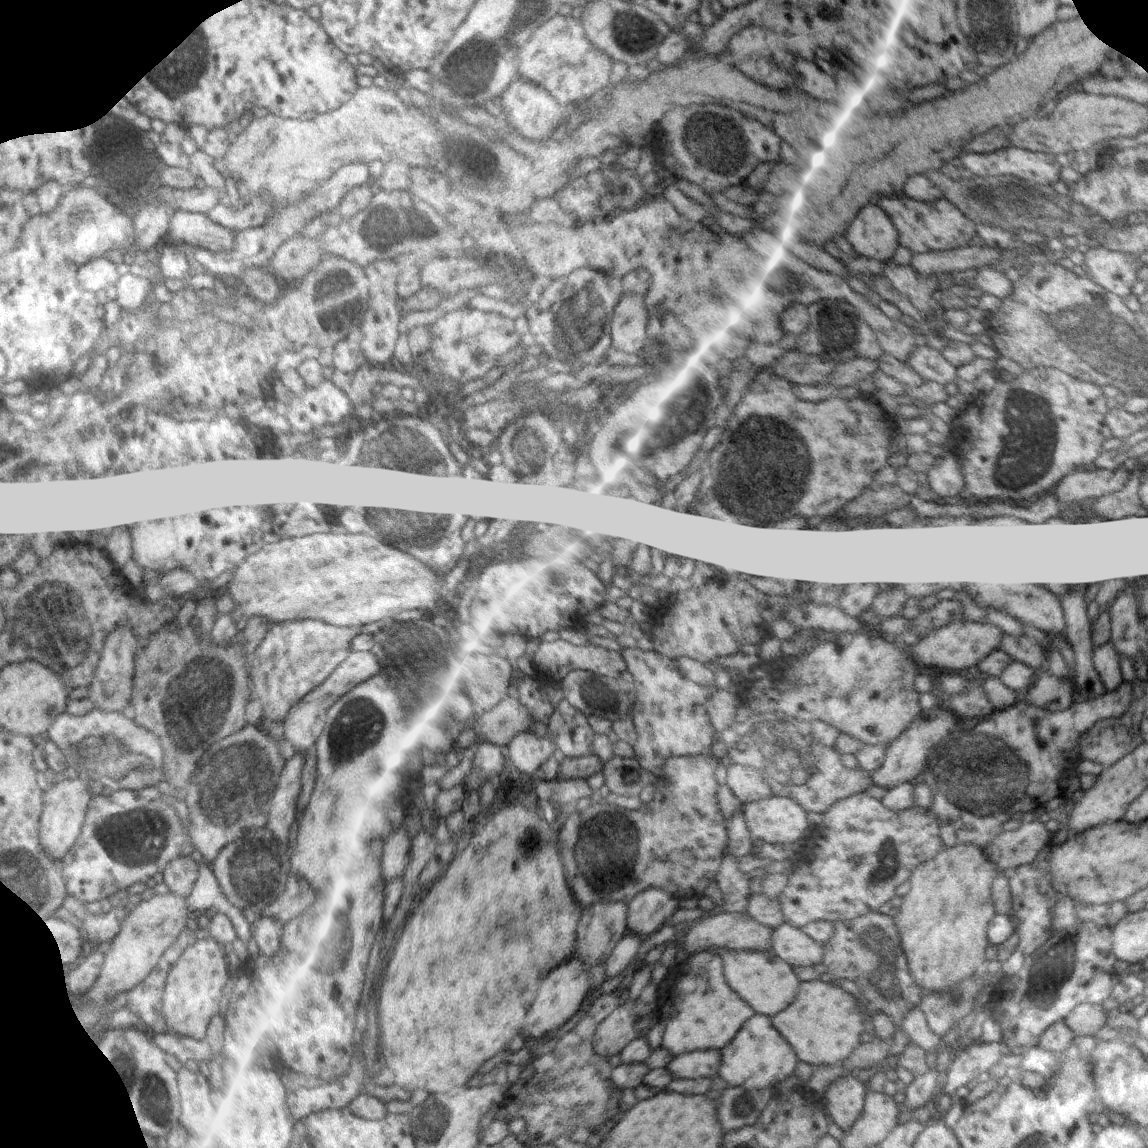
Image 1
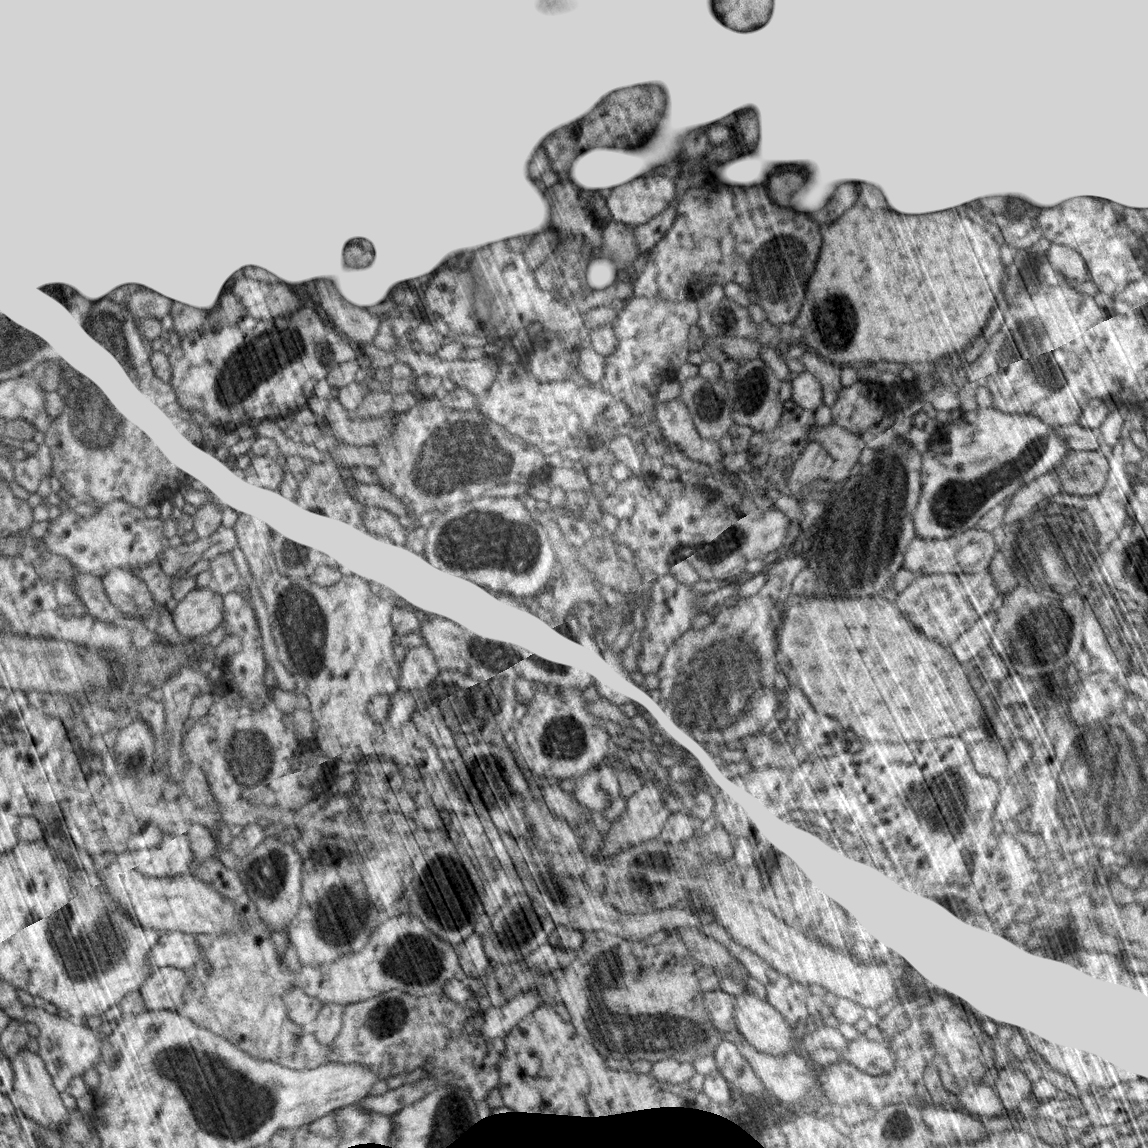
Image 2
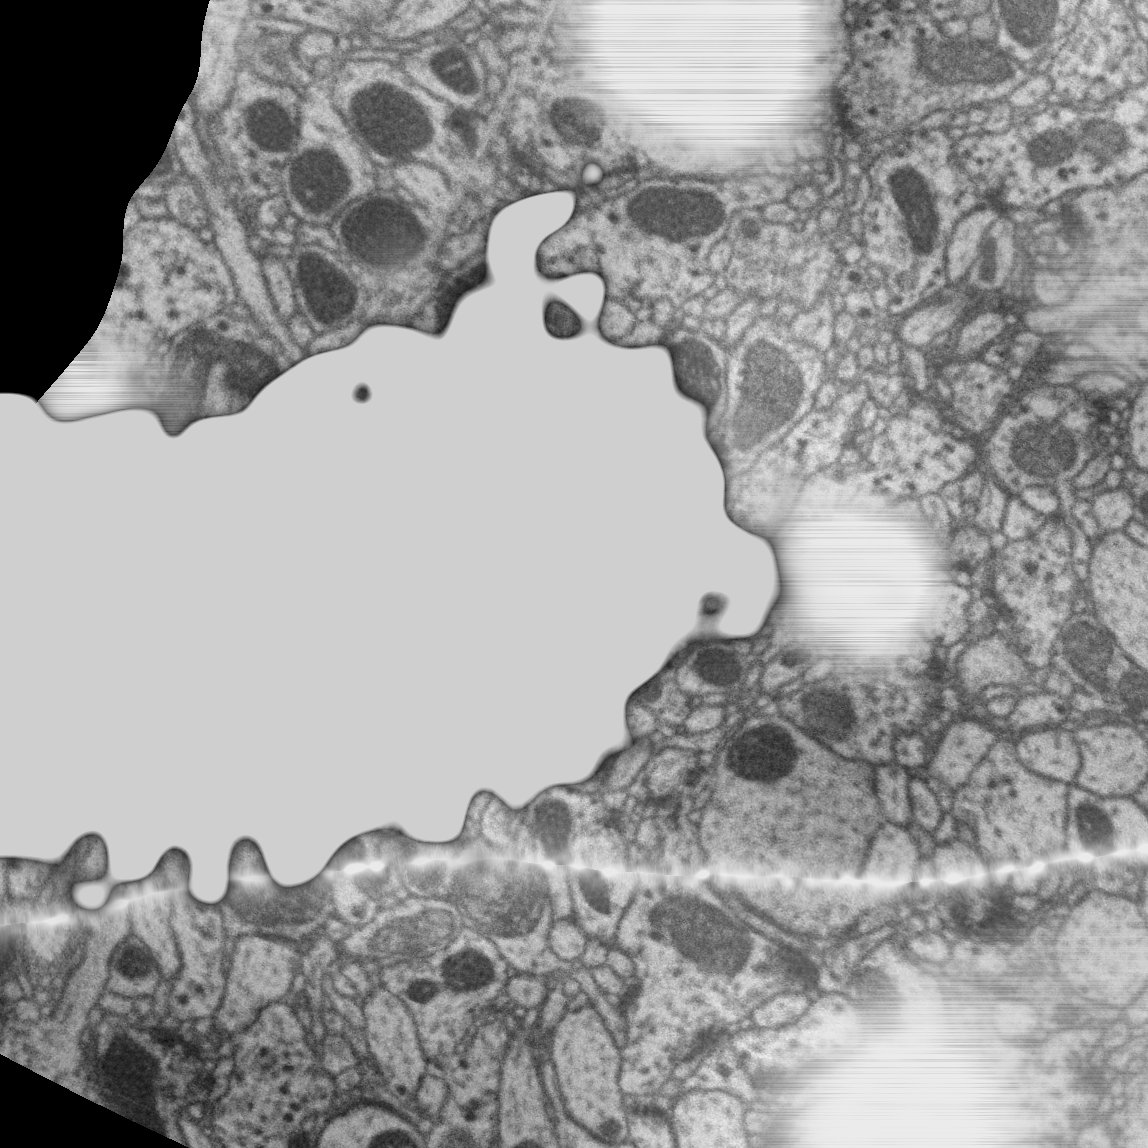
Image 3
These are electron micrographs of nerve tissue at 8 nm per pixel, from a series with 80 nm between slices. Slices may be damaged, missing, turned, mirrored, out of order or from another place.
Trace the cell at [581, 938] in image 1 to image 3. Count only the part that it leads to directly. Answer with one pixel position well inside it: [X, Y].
[893, 779]

